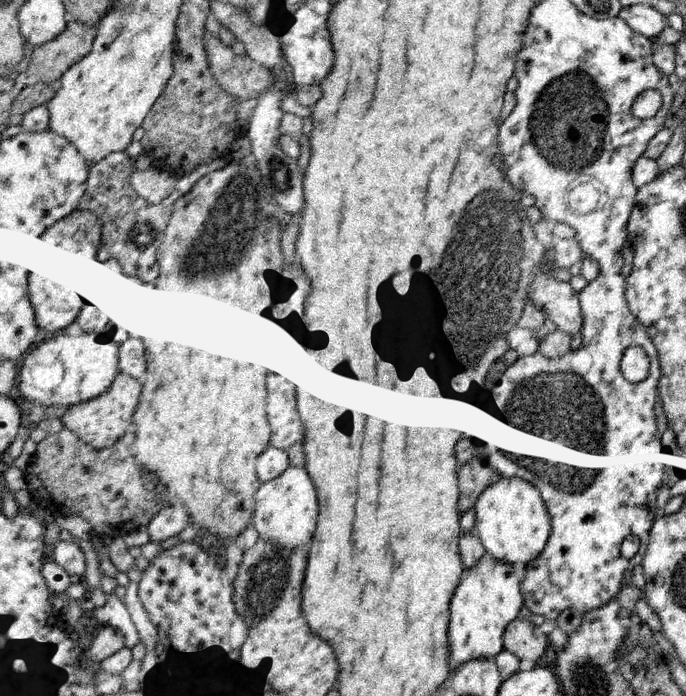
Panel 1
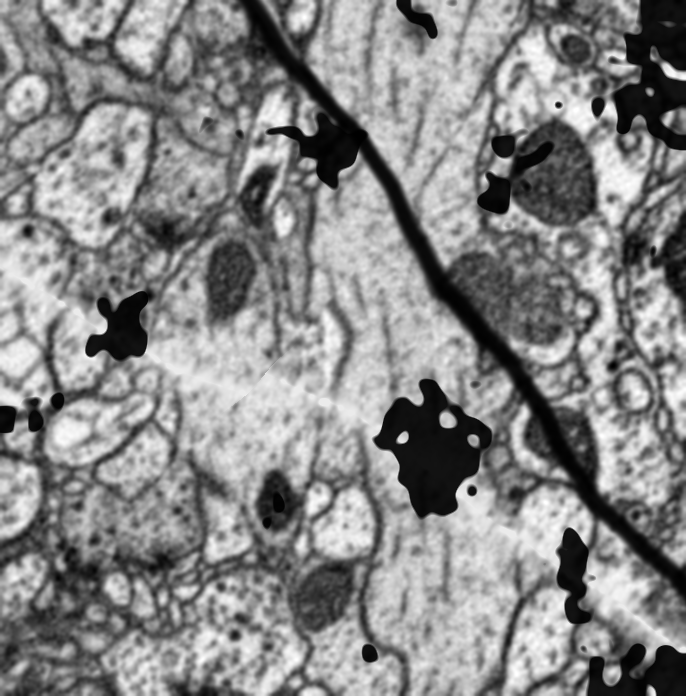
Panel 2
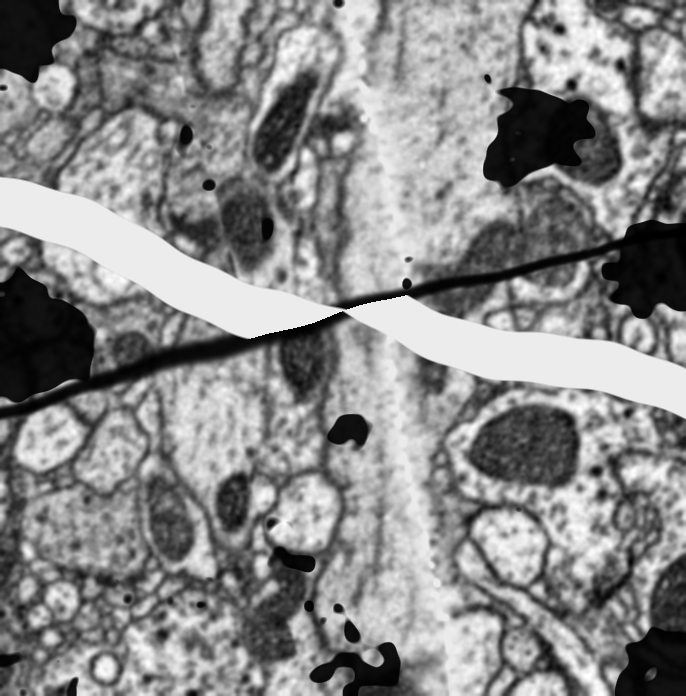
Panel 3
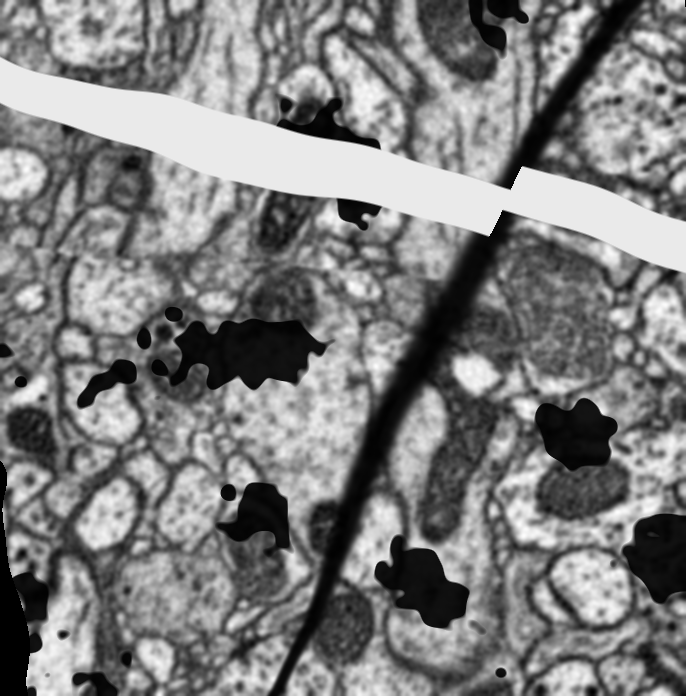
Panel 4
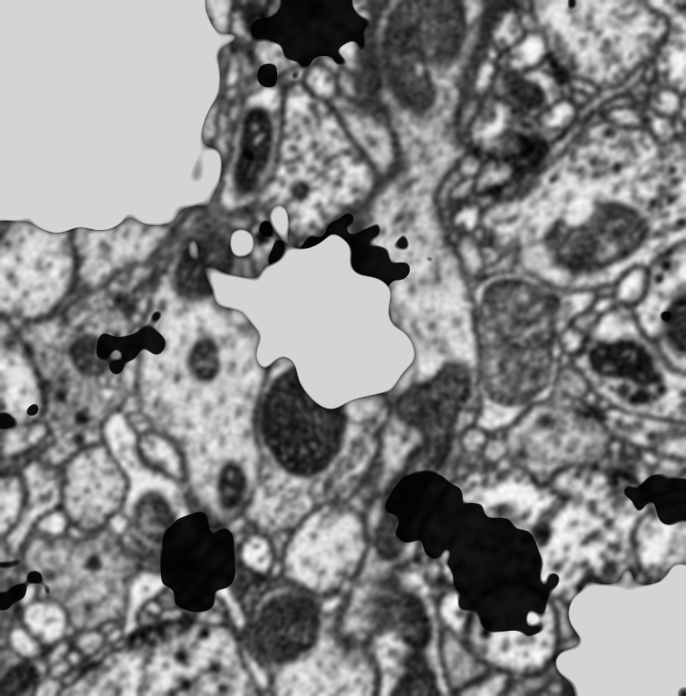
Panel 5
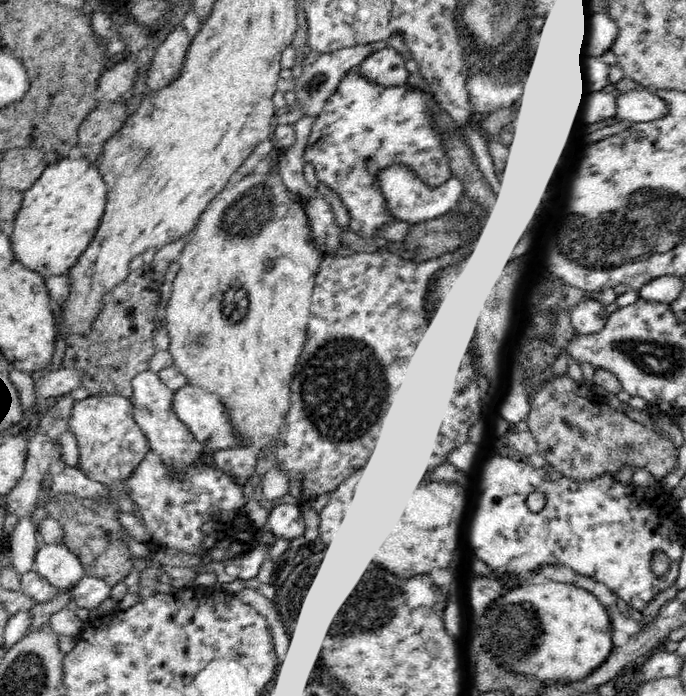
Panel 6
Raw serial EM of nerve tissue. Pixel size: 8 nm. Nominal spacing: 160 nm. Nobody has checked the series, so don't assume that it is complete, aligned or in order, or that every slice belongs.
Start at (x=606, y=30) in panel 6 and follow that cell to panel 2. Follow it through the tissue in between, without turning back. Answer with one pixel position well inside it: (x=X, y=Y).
(x=560, y=173)

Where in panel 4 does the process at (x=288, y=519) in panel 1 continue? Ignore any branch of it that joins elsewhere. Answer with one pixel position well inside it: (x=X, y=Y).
(x=366, y=552)

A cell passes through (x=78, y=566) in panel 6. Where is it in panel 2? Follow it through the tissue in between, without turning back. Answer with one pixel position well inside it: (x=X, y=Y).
(x=119, y=586)

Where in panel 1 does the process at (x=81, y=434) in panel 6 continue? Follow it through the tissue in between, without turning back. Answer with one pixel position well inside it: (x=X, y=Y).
(x=103, y=422)

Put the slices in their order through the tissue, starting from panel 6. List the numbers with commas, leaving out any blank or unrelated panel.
6, 5, 4, 3, 2, 1

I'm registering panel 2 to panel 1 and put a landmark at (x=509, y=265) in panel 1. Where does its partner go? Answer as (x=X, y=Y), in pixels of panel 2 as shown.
(x=495, y=317)

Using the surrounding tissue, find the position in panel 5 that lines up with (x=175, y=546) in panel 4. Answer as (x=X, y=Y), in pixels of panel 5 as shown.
(x=79, y=529)

